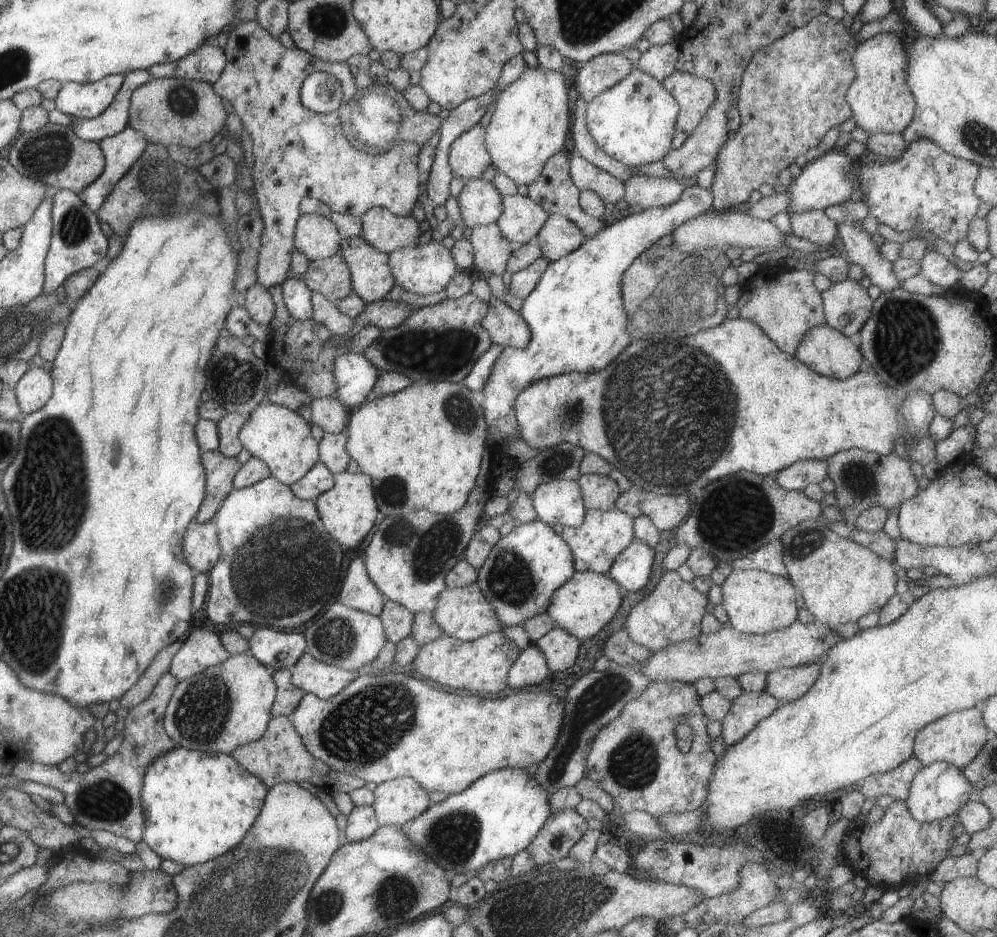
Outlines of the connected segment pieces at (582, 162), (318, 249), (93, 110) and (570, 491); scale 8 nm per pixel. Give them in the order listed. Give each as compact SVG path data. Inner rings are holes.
M577 154L569 159L568 171L575 188L594 192L604 203L615 203L624 195L624 184Z
M312 214L298 216L294 230L294 248L304 254L308 261L338 254L340 239L334 222L328 218Z
M109 75L92 83L62 83L54 98L59 112L80 119L92 119L113 100L124 75Z
M559 479L538 484L531 498L537 519L548 525L577 528L583 522L586 508L577 481Z

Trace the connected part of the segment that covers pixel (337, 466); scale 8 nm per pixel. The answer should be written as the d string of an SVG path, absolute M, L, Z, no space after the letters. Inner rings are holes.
M323 433L318 442L318 460L323 463L332 474L346 470L350 456L345 450L347 435L343 433Z

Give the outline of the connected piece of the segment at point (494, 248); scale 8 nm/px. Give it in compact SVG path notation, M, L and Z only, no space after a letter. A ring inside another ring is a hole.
M495 223L472 228L468 241L473 251L473 266L486 279L490 274L501 276L512 251L512 244L500 233Z

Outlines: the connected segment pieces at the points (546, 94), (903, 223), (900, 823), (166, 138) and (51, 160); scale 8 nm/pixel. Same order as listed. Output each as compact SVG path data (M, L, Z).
M541 65L535 68L525 66L519 76L500 91L490 121L484 129L484 145L496 170L508 176L515 184L526 185L535 180L544 162L562 150L569 130L569 106L563 75L559 71L549 70Z
M921 137L906 145L899 160L884 163L873 161L860 166L858 176L860 199L868 208L868 216L876 218L879 224L886 224L897 232L925 230L953 245L967 234L968 224L976 216L977 207L981 203L975 196L973 188L979 169L980 166L974 162L954 157L936 145L936 142Z
M893 799L888 807L884 808L884 813L876 823L860 824L843 835L839 844L841 856L843 856L844 864L847 864L853 871L853 874L871 879L873 886L880 886L884 891L896 890L906 882L906 877L918 878L919 876L929 876L933 869L945 858L948 848L952 844L959 841L955 839L952 833L952 828L958 824L958 816L953 813L947 815L938 821L928 823L917 822L908 811L905 801Z
M169 77L151 78L146 83L140 84L130 94L128 125L136 131L141 131L149 143L161 143L164 147L175 145L194 149L203 143L215 142L223 131L225 121L226 112L223 109L221 97L217 96L212 85L205 81Z
M45 123L33 132L19 132L11 142L8 163L22 176L46 184L50 191L70 189L78 193L103 170L105 161L98 143L79 138L70 128Z

